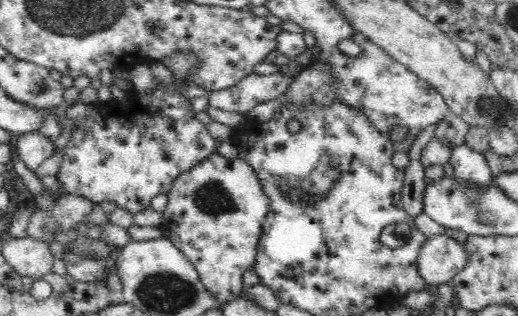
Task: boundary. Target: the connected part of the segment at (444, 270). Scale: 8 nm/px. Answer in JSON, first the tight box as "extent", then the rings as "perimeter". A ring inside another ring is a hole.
{"extent":[418,236,468,285],"perimeter":[[[450,236],[427,238],[418,256],[418,269],[422,280],[429,285],[450,284],[468,265],[464,244]]]}

